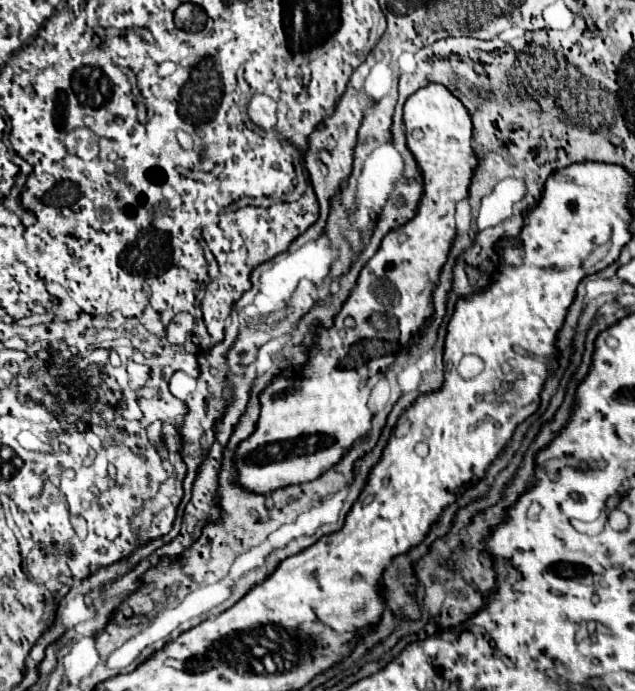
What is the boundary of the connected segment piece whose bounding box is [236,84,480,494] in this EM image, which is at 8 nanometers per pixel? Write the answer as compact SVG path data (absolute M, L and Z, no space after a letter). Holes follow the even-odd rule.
M428 84L414 92L404 104L404 124L408 146L414 152L418 166L424 176L424 196L414 222L392 230L382 240L380 250L374 258L362 268L356 288L352 290L350 298L346 300L344 308L334 320L330 330L320 330L316 338L316 346L322 352L314 352L310 364L298 372L284 372L278 376L260 396L262 412L256 426L256 432L240 444L236 452L236 468L238 480L246 490L254 490L260 494L268 494L278 486L288 486L294 482L308 482L322 476L334 464L342 460L342 456L352 448L352 444L364 440L372 428L372 412L368 408L368 398L372 388L376 386L378 378L382 378L396 362L400 352L410 350L410 340L422 336L422 328L434 316L432 294L434 286L440 278L442 266L448 260L448 252L456 238L456 224L454 212L456 202L468 198L468 188L472 184L474 170L478 166L478 156L472 148L474 140L474 126L468 108L442 84ZM352 316L356 320L356 328L348 330L344 326L344 318Z

